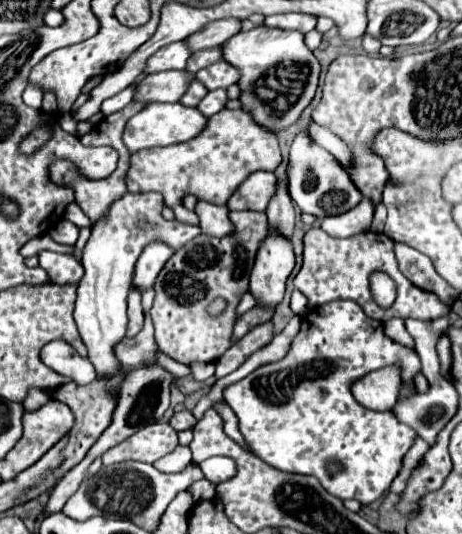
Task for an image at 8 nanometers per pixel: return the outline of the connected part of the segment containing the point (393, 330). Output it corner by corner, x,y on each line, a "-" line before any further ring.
391,318
389,322
385,322
385,334
387,334
389,338
399,340
399,342
401,342
403,346
407,346
407,348
413,348
413,344
411,344
411,336
407,336
401,318

